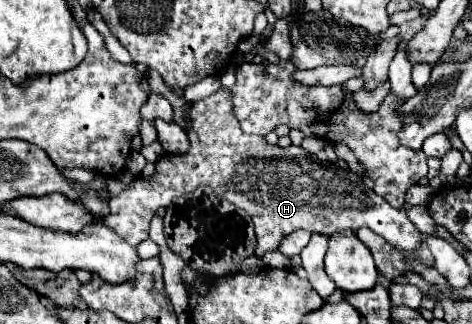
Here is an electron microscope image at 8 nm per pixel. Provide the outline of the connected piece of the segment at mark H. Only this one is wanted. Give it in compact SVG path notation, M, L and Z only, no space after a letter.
M226 87L194 103L190 107L190 119L190 151L184 155L162 155L148 181L146 177L136 177L128 189L108 201L110 213L104 217L104 225L118 233L128 245L136 247L148 239L150 219L156 211L168 207L176 197L194 191L198 185L214 185L220 197L226 197L252 217L256 257L278 249L282 237L298 229L332 235L344 229L358 231L360 227L368 227L398 249L412 251L420 245L422 233L406 217L406 211L390 207L364 185L360 175L336 163L320 161L302 147L294 145L282 149L268 145L264 137L244 133L230 109L230 93L226 93Z

